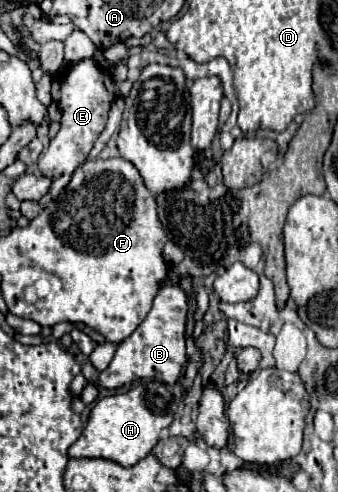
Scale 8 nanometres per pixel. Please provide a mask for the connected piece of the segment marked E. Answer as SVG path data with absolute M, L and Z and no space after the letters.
M92 58L80 60L68 68L68 74L64 76L60 86L60 94L62 94L60 96L60 108L62 108L60 130L56 138L50 140L48 150L38 158L40 172L50 178L56 178L60 174L72 174L88 158L90 150L94 148L94 142L98 140L100 132L106 126L108 110L116 100L112 76L100 70Z

